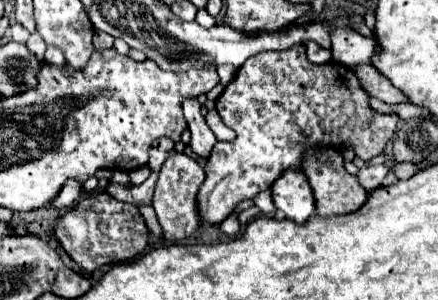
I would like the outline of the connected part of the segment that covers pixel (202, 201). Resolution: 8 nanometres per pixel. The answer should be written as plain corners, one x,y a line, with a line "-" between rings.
292,46
290,50
276,50
248,58
246,66
236,72
234,80
216,100
216,110
224,124
238,136
234,142
218,142
206,162
206,180
198,190
198,214
202,224
220,224
242,200
254,198
258,192
268,190
284,170
300,170
308,148
352,146
356,156
362,160
382,154
400,120
396,114
376,114
368,106
368,92
360,86
354,70
336,62
316,66
308,62
304,46

